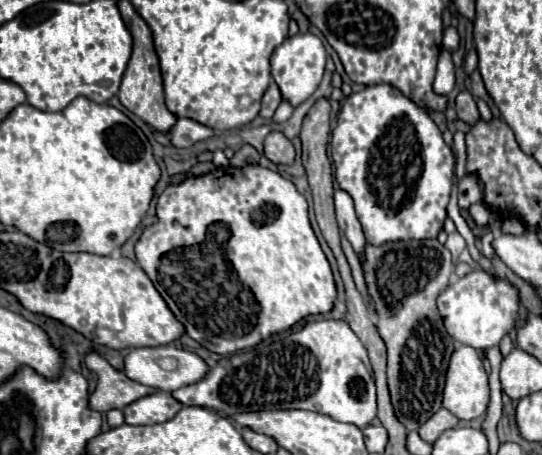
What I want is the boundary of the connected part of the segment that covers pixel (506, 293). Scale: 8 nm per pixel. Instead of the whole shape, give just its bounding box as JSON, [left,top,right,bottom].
[436,271,518,349]

